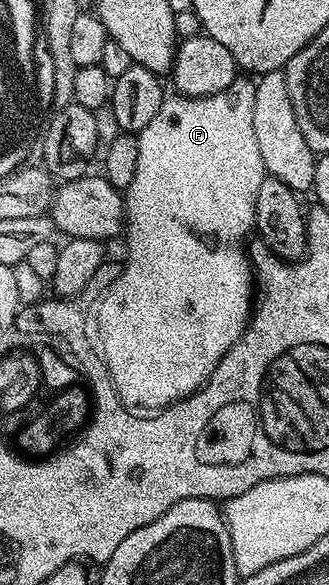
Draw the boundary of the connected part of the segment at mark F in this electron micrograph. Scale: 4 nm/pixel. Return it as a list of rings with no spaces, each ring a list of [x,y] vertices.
[[[237,77],[229,87],[222,93],[214,93],[207,95],[201,99],[192,99],[189,95],[181,95],[179,93],[165,98],[162,109],[158,109],[158,114],[150,120],[150,125],[146,125],[146,129],[138,132],[138,166],[134,169],[134,181],[130,181],[130,185],[123,192],[124,196],[124,217],[126,220],[126,236],[128,235],[128,260],[123,260],[120,268],[120,276],[118,281],[114,281],[109,285],[108,292],[101,295],[98,300],[98,306],[94,311],[94,339],[98,344],[99,354],[102,356],[104,364],[108,366],[108,372],[112,378],[112,386],[115,387],[117,395],[120,400],[124,402],[129,408],[132,409],[163,409],[171,407],[173,403],[178,402],[180,399],[185,399],[188,395],[193,395],[194,392],[200,390],[204,383],[214,373],[214,369],[218,365],[218,361],[222,361],[222,357],[234,344],[236,344],[242,337],[242,333],[248,327],[248,321],[252,314],[254,306],[254,272],[252,265],[248,261],[245,248],[242,244],[253,234],[256,218],[254,217],[254,205],[258,201],[258,185],[262,185],[265,177],[265,169],[262,165],[262,153],[258,153],[258,141],[254,138],[254,93],[256,92],[256,84],[251,78]]]

